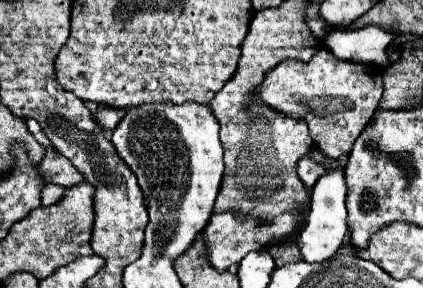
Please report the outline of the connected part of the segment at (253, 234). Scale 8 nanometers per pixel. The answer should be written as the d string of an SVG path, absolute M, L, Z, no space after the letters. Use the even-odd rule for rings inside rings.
M225 211L225 215L213 215L209 225L203 231L203 235L207 239L207 249L209 249L209 263L217 271L227 271L229 265L241 263L241 259L249 251L259 251L275 241L295 237L299 233L301 225L303 225L303 219L289 211L285 215L271 219L271 223L255 223L255 219L239 219L239 215L231 215L231 211Z

